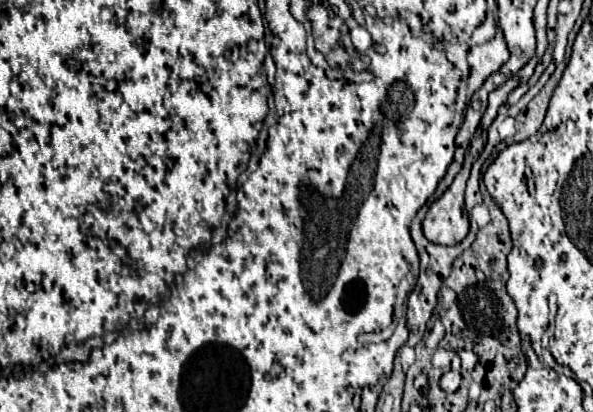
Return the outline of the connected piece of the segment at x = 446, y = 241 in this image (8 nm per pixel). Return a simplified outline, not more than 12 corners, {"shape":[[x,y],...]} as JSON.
{"shape":[[469,151],[451,187],[425,219],[423,235],[437,245],[461,243],[469,233],[463,193]]}

